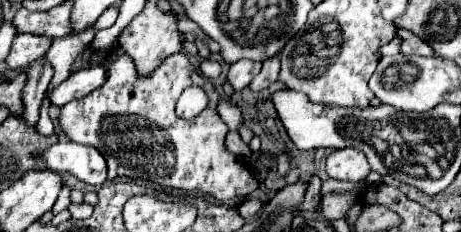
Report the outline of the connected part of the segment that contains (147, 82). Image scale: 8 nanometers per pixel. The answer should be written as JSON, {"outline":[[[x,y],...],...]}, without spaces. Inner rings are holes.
{"outline":[[[184,53],[166,57],[162,61],[162,65],[156,67],[148,75],[140,75],[136,71],[134,61],[128,55],[118,57],[118,61],[114,61],[114,63],[106,63],[106,71],[108,71],[108,79],[98,91],[92,91],[90,95],[86,95],[82,99],[74,99],[62,107],[60,125],[72,141],[96,147],[104,155],[104,159],[108,163],[108,179],[114,179],[120,175],[134,177],[134,179],[146,179],[146,181],[158,183],[162,187],[174,187],[180,191],[210,195],[210,197],[218,199],[220,203],[228,203],[232,199],[246,197],[254,189],[260,187],[260,181],[256,179],[252,167],[226,149],[228,127],[216,111],[216,103],[218,103],[216,87],[202,73],[196,71],[196,67],[188,61],[188,57]],[[192,85],[198,85],[206,91],[208,107],[192,119],[182,119],[174,111],[176,101],[182,95],[182,91]]]}

